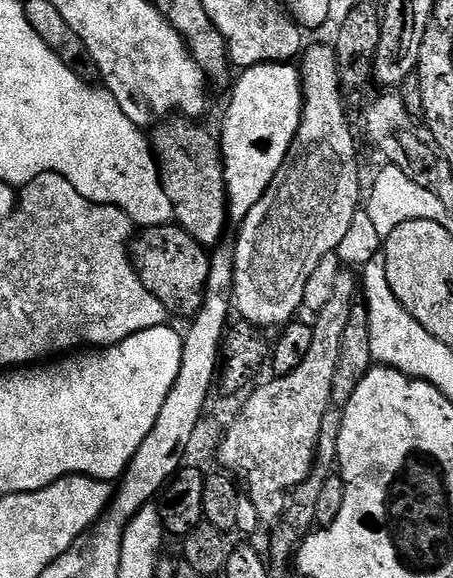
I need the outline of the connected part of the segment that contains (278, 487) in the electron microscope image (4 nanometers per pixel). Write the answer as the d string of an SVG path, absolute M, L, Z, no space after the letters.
M342 268L335 279L335 292L331 300L312 319L313 339L307 357L295 372L282 378L274 377L270 386L258 385L253 395L245 402L245 407L237 414L237 419L229 426L229 431L221 438L221 447L217 450L217 458L224 469L238 483L245 482L247 496L255 504L258 519L262 523L277 522L286 517L291 505L291 495L299 489L313 473L317 460L319 432L323 428L323 420L331 412L333 406L333 385L335 384L335 368L339 368L339 352L343 345L343 332L351 320L351 308L359 302L359 278Z

